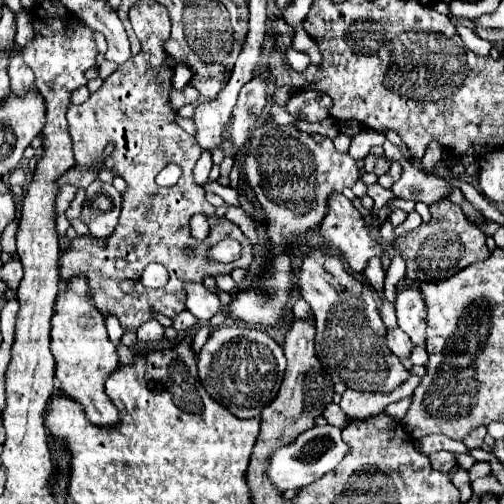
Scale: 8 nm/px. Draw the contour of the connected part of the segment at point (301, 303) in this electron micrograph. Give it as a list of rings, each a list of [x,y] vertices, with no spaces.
[[[302,297],[296,299],[292,311],[294,311],[294,317],[296,317],[296,319],[300,319],[300,317],[302,317],[302,319],[308,319],[308,317],[314,319],[314,313],[308,309],[308,303],[306,303]]]

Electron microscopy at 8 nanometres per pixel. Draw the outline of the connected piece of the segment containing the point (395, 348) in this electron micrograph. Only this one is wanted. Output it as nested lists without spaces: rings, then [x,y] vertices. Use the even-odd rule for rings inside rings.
[[[392,329],[392,331],[388,331],[388,335],[386,335],[386,345],[390,347],[390,351],[396,355],[396,357],[400,357],[400,359],[408,359],[410,357],[410,353],[412,353],[412,341],[404,335],[404,331],[402,329]]]

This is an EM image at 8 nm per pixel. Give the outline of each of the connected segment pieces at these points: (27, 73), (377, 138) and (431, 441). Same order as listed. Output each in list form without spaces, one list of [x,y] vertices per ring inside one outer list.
[[[18,51],[10,65],[8,65],[8,75],[10,75],[10,83],[12,83],[12,93],[16,95],[24,95],[26,91],[34,89],[34,73],[30,71],[30,67],[26,67],[24,59],[22,59],[22,51]]]
[[[364,129],[360,133],[356,133],[352,137],[352,143],[350,143],[350,157],[352,159],[366,159],[366,155],[370,153],[372,147],[376,145],[382,145],[384,139],[382,139],[382,133],[376,133],[376,131],[370,131],[370,129]]]
[[[426,435],[422,439],[416,441],[416,449],[424,455],[436,453],[436,451],[450,451],[450,453],[468,453],[468,449],[464,447],[462,441],[454,441],[446,435]]]

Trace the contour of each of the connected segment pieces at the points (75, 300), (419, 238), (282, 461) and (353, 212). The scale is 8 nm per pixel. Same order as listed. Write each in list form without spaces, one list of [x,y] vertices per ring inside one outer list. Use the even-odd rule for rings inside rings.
[[[72,279],[66,285],[64,295],[56,299],[56,313],[52,317],[52,355],[56,359],[56,379],[60,381],[60,391],[70,399],[78,401],[86,413],[86,419],[98,427],[114,427],[120,421],[116,405],[104,393],[104,383],[110,373],[120,365],[118,351],[110,343],[104,317],[90,303],[86,279]]]
[[[444,199],[432,205],[430,211],[432,211],[430,223],[422,223],[418,229],[410,231],[406,237],[400,237],[396,241],[396,249],[402,253],[406,261],[406,277],[410,281],[448,279],[450,275],[462,271],[464,267],[490,257],[484,233],[478,229],[476,223],[472,223],[462,213],[462,209],[456,203]]]
[[[316,425],[310,431],[304,431],[294,445],[278,449],[270,461],[268,461],[268,477],[270,481],[280,489],[294,489],[294,487],[306,487],[320,479],[322,475],[330,473],[348,453],[348,445],[342,441],[342,429],[332,425]]]
[[[342,193],[330,197],[328,215],[326,215],[326,219],[322,221],[320,233],[322,233],[322,237],[324,237],[326,247],[338,251],[338,253],[344,257],[344,261],[346,261],[346,265],[348,265],[348,269],[350,269],[352,273],[364,273],[364,269],[368,267],[370,257],[376,257],[376,255],[382,257],[382,269],[388,271],[388,267],[390,267],[390,257],[388,257],[388,255],[382,255],[386,249],[382,249],[382,245],[368,235],[368,223],[366,223],[366,219],[364,219],[364,215],[362,215],[362,213],[352,205],[352,201],[348,201]]]

